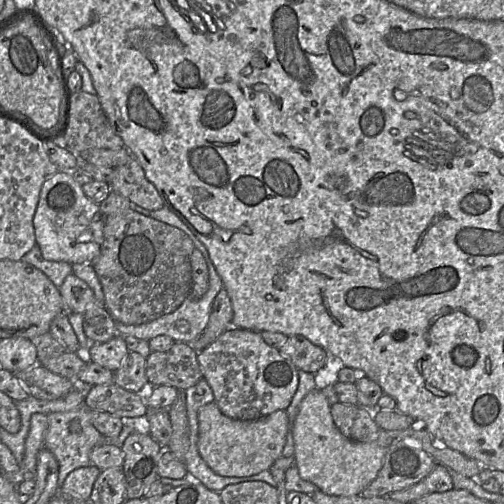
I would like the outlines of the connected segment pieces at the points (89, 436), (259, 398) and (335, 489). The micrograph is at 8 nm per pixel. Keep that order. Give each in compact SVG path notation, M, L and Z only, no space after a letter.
M84 403L78 408L67 412L53 412L47 414L48 428L45 433L44 448L48 449L56 458L59 464L58 485L62 486L67 475L80 467L94 465L90 459L90 453L95 446L113 444L122 447L126 438L133 432L149 433L149 426L146 418L121 418L123 429L116 438L109 438L102 435L93 425L91 410Z
M242 328L229 329L216 341L199 351L197 359L203 379L208 382L213 391L214 402L219 410L231 419L255 420L277 410L286 410L298 388L298 369L289 358L283 357L278 349L268 345L257 331Z
M319 389L310 392L301 401L298 413L290 423L290 433L294 441L294 466L302 479L313 483L323 493L356 496L378 475L386 448L346 438L335 426L330 406Z

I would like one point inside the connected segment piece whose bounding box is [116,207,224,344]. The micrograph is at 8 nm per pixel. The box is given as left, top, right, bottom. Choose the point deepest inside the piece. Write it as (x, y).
(188, 321)

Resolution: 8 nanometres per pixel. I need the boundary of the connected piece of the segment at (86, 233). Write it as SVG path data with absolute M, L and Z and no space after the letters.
M58 171L43 183L33 226L36 243L46 260L93 264L100 254L104 215L99 205L84 194L82 186L73 179L71 173Z

